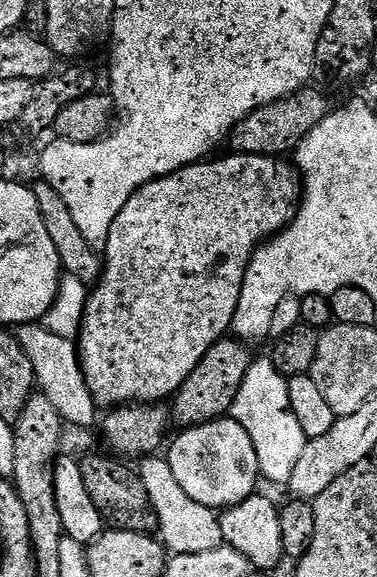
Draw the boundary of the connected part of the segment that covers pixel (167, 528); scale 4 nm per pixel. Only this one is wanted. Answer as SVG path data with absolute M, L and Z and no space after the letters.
M145 458L139 464L138 474L148 494L148 506L154 516L154 523L160 526L159 538L172 555L206 553L206 549L222 546L224 538L217 512L188 496L186 489L178 485L178 477L174 477L167 458Z

